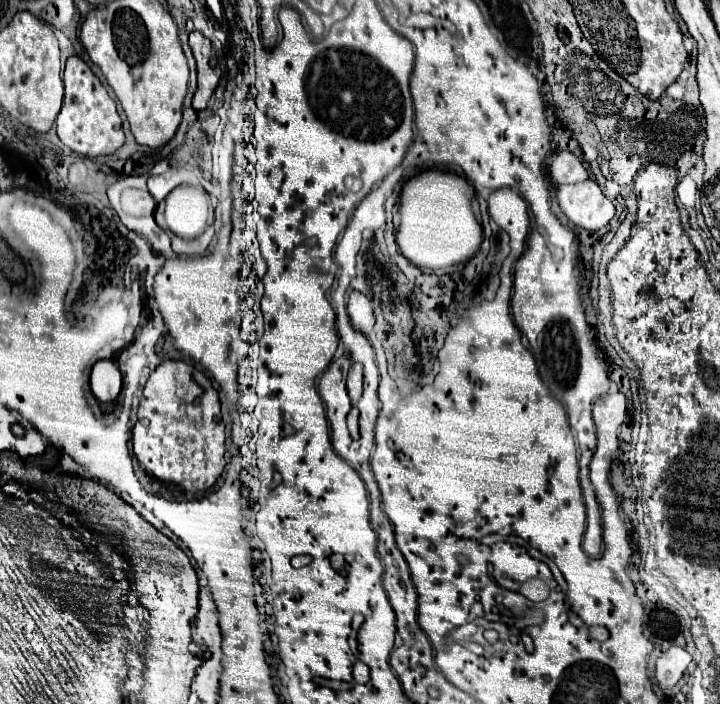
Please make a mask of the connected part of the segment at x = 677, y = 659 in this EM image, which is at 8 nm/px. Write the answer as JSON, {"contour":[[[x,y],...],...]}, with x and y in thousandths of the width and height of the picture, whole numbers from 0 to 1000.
{"contour":[[[932,918],[913,938],[913,969],[918,977],[935,977],[960,940],[960,929],[951,920]]]}

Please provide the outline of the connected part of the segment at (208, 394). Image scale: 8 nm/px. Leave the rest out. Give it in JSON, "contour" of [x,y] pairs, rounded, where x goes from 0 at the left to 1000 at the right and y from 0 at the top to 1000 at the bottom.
{"contour":[[[224,514],[207,534],[185,608],[185,642],[193,659],[226,685],[240,685],[265,700],[288,697],[313,665],[313,605],[307,599],[304,563],[290,540],[271,540],[271,523],[257,514]]]}

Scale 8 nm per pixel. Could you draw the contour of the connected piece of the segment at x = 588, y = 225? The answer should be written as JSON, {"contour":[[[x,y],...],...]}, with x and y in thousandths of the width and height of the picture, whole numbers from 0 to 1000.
{"contour":[[[826,256],[776,264],[774,284],[788,313],[813,327],[832,327],[854,307],[851,287],[835,273]]]}

